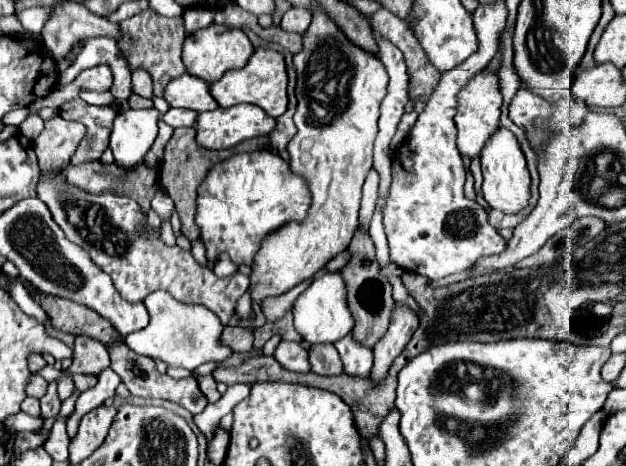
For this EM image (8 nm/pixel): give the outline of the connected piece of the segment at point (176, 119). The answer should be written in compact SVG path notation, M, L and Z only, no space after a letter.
M169 108L161 120L173 128L179 128L179 126L193 126L195 124L195 118L197 118L197 112L193 110L185 110L185 108Z

